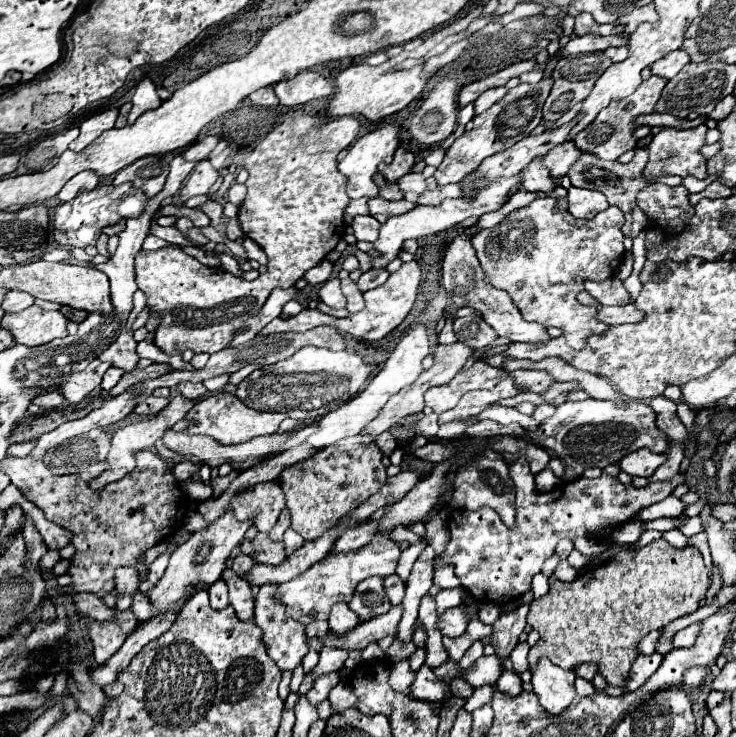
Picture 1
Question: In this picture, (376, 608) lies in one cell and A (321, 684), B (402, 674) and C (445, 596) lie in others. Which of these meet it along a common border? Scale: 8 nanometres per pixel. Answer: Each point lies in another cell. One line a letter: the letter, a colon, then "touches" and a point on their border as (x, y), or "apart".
A: apart
B: apart
C: apart

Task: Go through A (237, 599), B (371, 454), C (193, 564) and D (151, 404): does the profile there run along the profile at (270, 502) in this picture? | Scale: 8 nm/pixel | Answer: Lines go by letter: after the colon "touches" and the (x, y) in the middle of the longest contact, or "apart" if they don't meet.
A: apart
B: touches (282, 492)
C: touches (242, 519)
D: apart

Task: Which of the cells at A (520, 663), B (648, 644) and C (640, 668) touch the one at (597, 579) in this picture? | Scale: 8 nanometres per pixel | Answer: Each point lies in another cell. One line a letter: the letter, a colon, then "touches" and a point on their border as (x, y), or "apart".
A: touches (527, 658)
B: touches (645, 635)
C: touches (630, 669)

